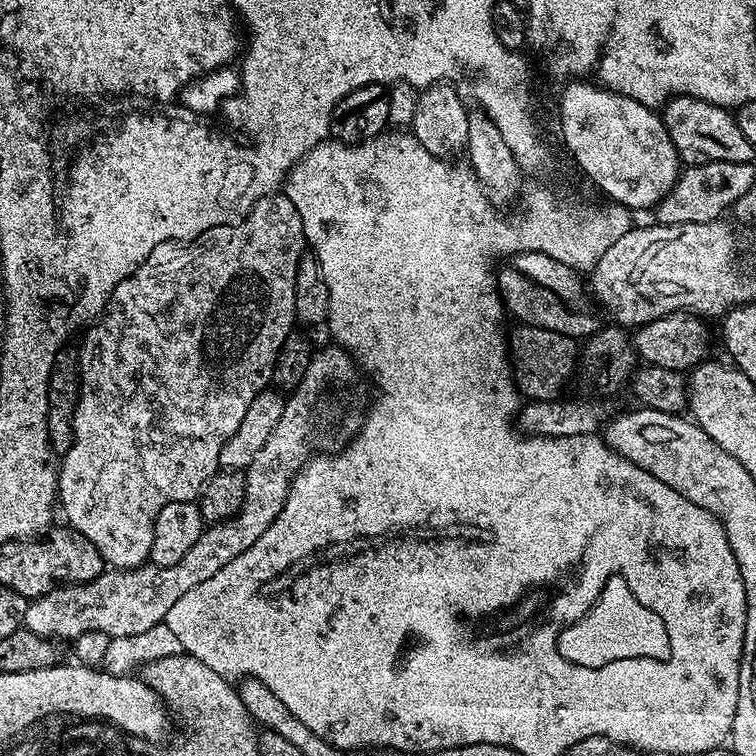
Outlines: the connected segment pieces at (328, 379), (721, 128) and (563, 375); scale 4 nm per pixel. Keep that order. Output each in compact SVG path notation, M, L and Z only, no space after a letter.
M331 347L313 351L300 384L285 399L278 426L274 426L270 438L266 438L266 446L258 450L254 462L250 462L244 472L244 505L234 518L207 525L198 542L168 565L145 562L139 568L105 570L85 584L51 588L29 603L24 627L39 636L69 642L75 642L87 631L102 631L109 637L151 632L164 623L170 606L174 606L182 594L194 590L198 582L214 578L226 562L234 562L238 554L250 550L250 546L266 534L270 522L282 514L293 476L313 456L341 452L364 424L366 400L364 404L364 392L356 388L357 361L346 349Z
M673 96L662 108L662 119L674 150L678 150L685 165L706 162L746 162L753 163L754 146L746 142L742 130L738 130L735 115L729 109L719 108L705 100L693 96Z
M516 326L510 332L510 364L514 369L514 383L529 401L554 400L561 395L564 383L578 372L578 344L566 334L554 330Z

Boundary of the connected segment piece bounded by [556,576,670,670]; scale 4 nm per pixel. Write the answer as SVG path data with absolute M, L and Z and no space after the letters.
M611 576L606 582L606 586L600 591L600 596L594 602L594 606L590 606L590 610L582 617L578 618L573 624L567 624L560 631L560 637L556 645L562 654L562 658L566 658L570 662L574 662L583 668L607 669L607 664L623 665L622 652L624 652L624 644L628 644L628 634L636 632L636 638L640 634L640 610L648 614L648 628L642 628L642 638L644 644L642 648L646 650L646 654L650 652L650 658L662 658L668 655L670 650L670 642L666 638L666 626L662 626L662 622L654 614L654 610L650 610L646 606L642 606L642 602L638 602L638 598L634 598L634 594L630 590L630 586L626 586L626 578L621 576Z

